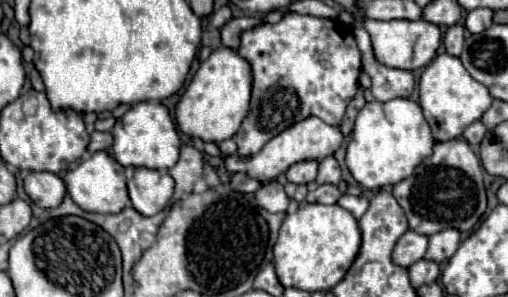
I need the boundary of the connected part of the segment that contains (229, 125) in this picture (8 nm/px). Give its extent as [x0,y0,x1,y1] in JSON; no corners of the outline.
[176,46,252,144]

